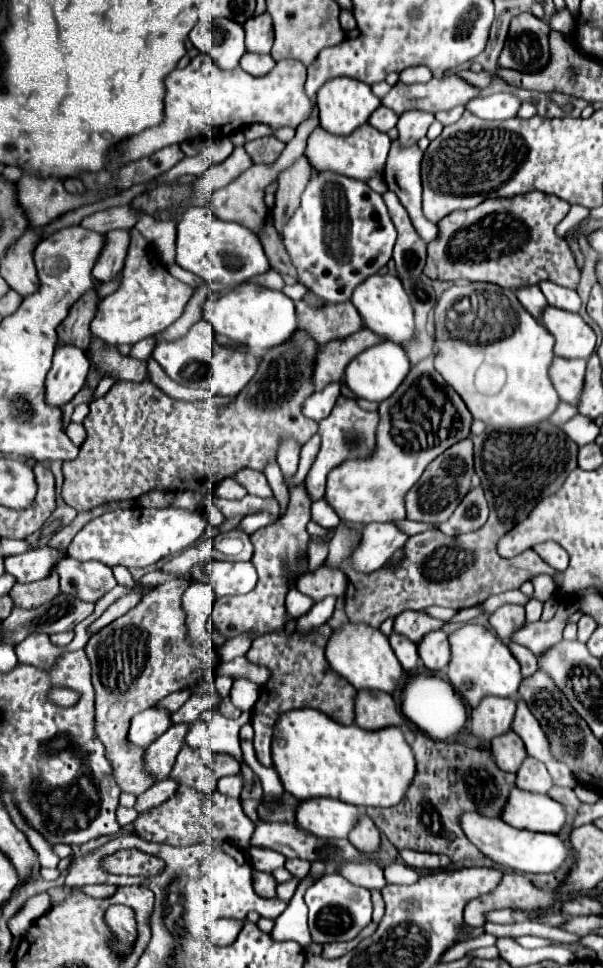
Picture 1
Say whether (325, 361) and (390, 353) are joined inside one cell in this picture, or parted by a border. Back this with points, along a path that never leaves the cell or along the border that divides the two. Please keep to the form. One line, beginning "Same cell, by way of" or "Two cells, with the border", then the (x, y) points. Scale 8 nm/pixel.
Two cells, with the border (343, 379), (350, 362), (358, 354), (364, 352), (366, 348), (371, 348), (383, 342), (383, 339)

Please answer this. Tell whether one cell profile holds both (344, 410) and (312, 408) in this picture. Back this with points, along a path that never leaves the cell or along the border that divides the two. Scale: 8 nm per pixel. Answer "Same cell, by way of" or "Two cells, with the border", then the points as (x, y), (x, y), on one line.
Two cells, with the border (317, 423), (320, 420), (326, 418), (326, 416), (330, 415), (330, 412), (334, 409), (336, 402), (341, 398), (342, 395)

